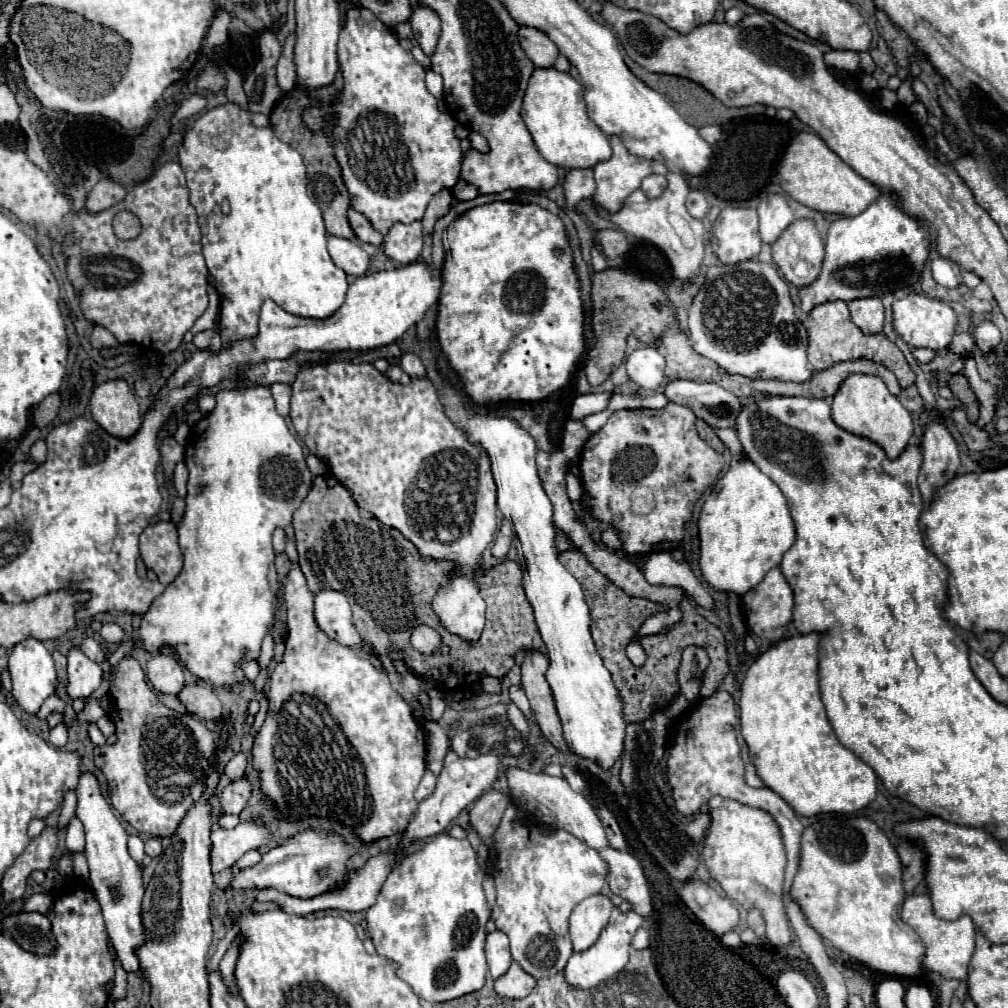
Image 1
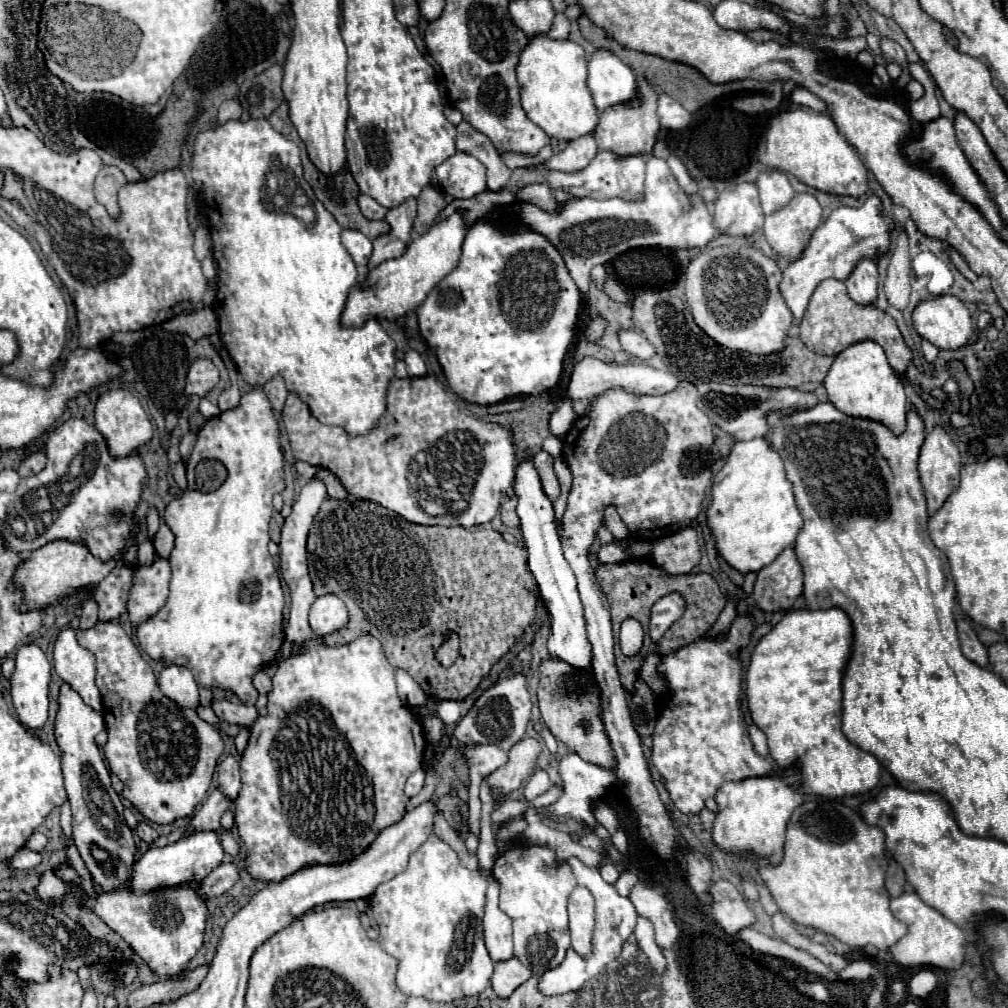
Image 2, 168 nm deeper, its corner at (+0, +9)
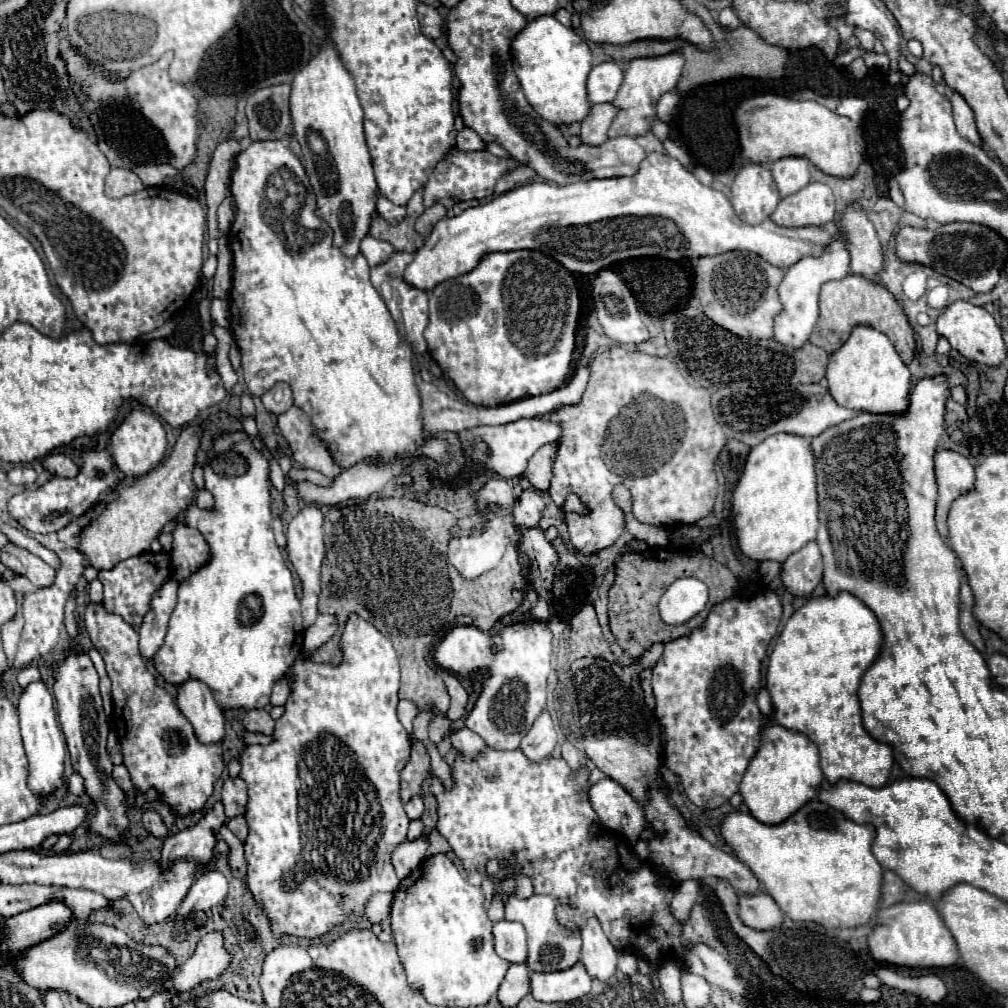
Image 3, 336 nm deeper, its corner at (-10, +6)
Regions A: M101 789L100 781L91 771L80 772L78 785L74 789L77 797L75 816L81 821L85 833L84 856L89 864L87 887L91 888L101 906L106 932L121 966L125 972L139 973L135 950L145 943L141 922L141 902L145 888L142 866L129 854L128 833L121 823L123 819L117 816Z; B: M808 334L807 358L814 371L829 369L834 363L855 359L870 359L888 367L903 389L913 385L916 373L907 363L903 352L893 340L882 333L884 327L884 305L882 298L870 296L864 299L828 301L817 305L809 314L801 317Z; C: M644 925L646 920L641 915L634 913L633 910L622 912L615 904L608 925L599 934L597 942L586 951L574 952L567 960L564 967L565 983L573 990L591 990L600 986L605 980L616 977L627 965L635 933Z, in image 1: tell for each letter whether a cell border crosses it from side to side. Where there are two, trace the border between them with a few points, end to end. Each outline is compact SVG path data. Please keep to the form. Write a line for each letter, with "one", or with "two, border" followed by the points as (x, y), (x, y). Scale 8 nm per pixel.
A: one
B: two, border (848, 302), (847, 307), (850, 318), (862, 330), (865, 332), (881, 332)
C: one

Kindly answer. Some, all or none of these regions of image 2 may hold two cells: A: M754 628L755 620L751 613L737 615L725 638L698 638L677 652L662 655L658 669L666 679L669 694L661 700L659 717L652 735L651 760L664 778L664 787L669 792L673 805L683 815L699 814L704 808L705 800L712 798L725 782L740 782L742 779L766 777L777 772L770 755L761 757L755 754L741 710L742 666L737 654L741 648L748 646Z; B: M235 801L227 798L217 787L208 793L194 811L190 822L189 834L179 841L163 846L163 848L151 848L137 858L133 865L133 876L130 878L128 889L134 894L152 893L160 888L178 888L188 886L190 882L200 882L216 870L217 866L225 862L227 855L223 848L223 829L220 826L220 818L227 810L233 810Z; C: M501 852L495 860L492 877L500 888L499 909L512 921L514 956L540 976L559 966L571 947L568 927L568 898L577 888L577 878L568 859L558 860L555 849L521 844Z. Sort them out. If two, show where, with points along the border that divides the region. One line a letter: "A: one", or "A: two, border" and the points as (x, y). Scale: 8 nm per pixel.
A: one
B: two, border (220, 829), (202, 829), (189, 832)
C: one

